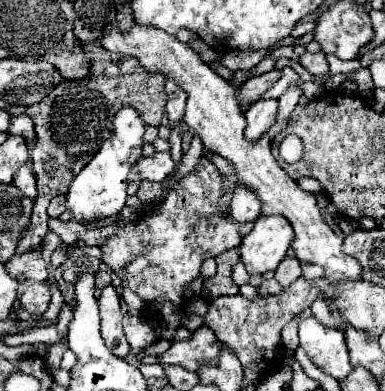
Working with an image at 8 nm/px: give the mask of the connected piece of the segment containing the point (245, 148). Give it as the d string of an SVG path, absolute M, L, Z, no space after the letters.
M134 24L128 32L112 30L102 38L102 46L116 54L128 54L136 56L148 72L160 72L164 78L172 78L186 94L186 114L184 122L202 138L204 148L220 154L228 162L232 162L234 172L238 176L238 184L250 188L258 194L258 200L262 204L262 214L280 214L284 216L292 228L294 228L294 240L292 248L300 262L320 264L326 272L326 276L336 282L340 278L360 278L360 264L356 258L346 256L342 252L342 238L338 238L324 222L320 208L316 204L316 196L302 190L296 180L292 180L274 160L270 152L270 140L264 134L262 140L250 142L244 136L246 118L240 110L236 88L230 86L224 78L220 78L208 64L202 62L202 58L188 46L176 40L176 36L170 36L168 32L156 28L156 26L140 26Z

